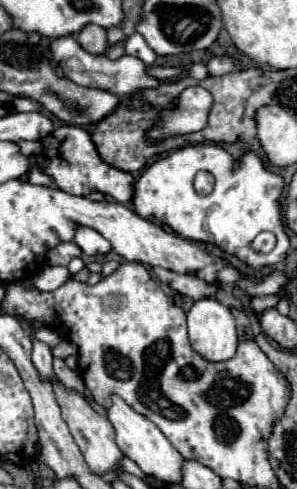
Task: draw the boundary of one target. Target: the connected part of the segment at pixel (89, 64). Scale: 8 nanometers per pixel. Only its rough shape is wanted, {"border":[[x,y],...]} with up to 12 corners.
{"border":[[75,36],[51,54],[71,82],[129,94],[159,86],[141,58],[83,50]]}

